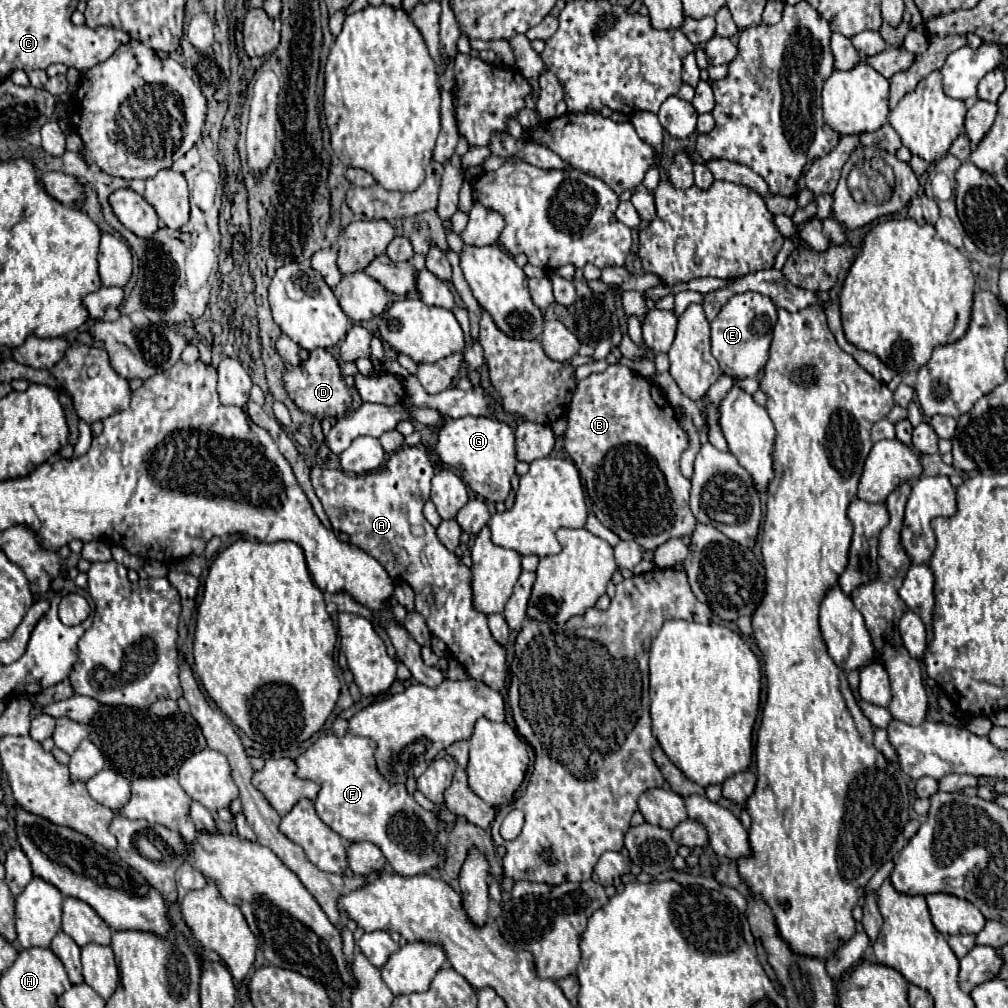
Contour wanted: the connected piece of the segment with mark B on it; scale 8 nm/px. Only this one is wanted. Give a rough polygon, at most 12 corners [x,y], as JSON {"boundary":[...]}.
{"boundary":[[620,363],[578,381],[564,447],[590,509],[654,551],[692,535],[688,435]]}

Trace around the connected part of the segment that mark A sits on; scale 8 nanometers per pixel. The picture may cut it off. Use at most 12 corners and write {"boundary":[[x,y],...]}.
{"boundary":[[434,467],[310,469],[330,523],[414,589],[430,633],[500,691],[506,651],[470,569],[422,515]]}

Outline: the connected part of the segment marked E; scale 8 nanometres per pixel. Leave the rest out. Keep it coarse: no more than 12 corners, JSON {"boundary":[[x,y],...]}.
{"boundary":[[730,297],[712,355],[732,379],[762,373],[776,325],[770,297]]}

